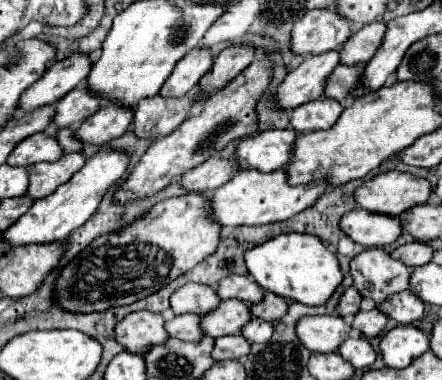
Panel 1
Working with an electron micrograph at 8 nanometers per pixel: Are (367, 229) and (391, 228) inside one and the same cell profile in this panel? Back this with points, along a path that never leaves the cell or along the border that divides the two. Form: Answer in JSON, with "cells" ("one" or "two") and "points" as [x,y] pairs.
{"cells":"one","points":[[377,226]]}

